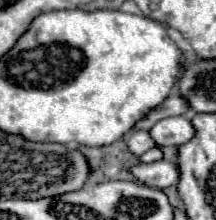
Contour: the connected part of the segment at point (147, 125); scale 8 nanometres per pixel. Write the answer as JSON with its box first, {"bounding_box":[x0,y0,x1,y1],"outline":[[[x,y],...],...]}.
{"bounding_box":[134,92,188,130],"outline":[[[172,92],[160,106],[152,108],[146,116],[142,116],[136,124],[134,124],[134,130],[150,130],[158,120],[166,118],[166,116],[178,116],[178,114],[184,114],[188,110],[188,106],[184,106],[184,100]]]}

